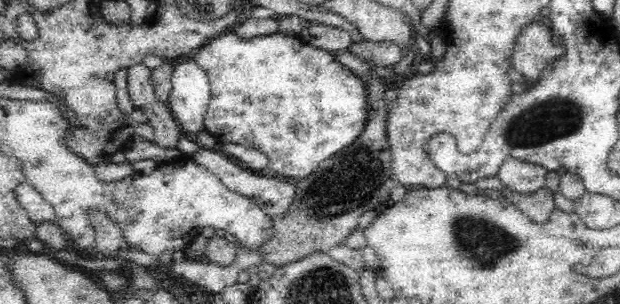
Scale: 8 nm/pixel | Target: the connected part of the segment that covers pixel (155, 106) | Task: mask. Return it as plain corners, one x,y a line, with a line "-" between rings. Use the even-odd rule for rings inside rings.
145,64
127,68
127,94
133,100
133,106
147,114
149,124
155,128
155,142
161,148
177,148
183,130
177,124
171,108
159,102
151,82
151,72
153,70
149,70

